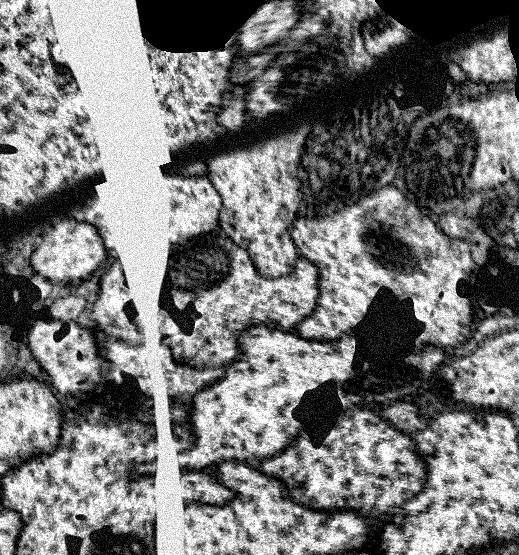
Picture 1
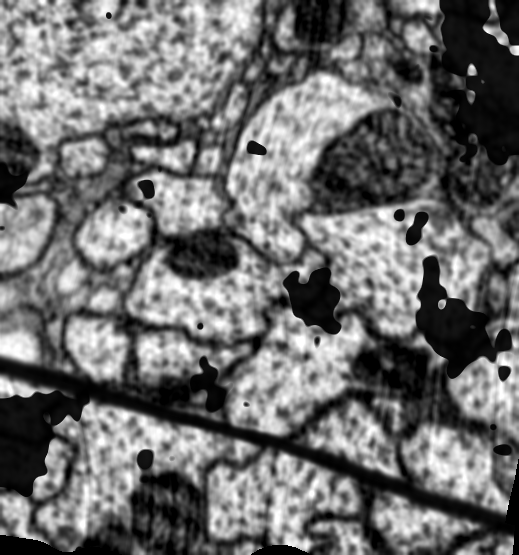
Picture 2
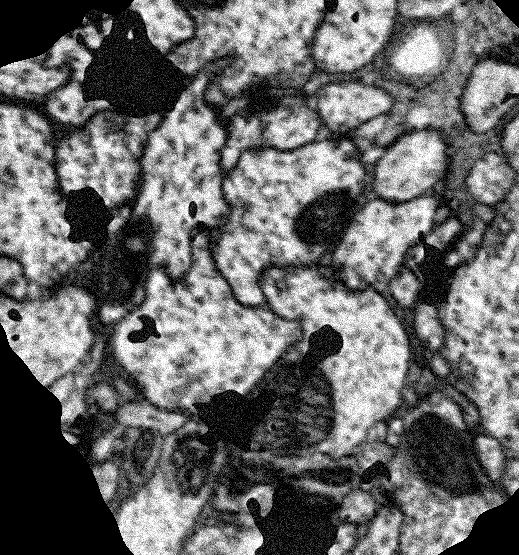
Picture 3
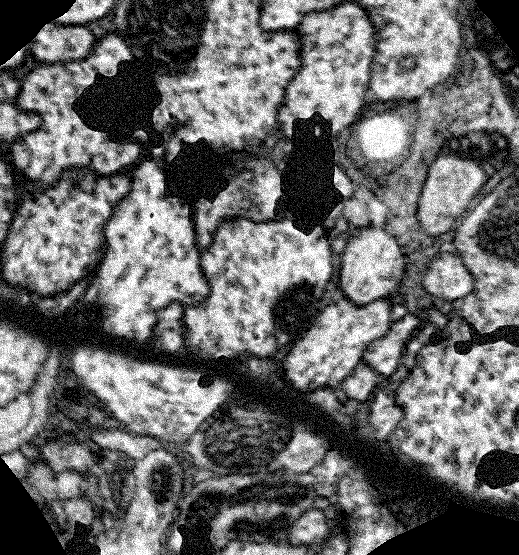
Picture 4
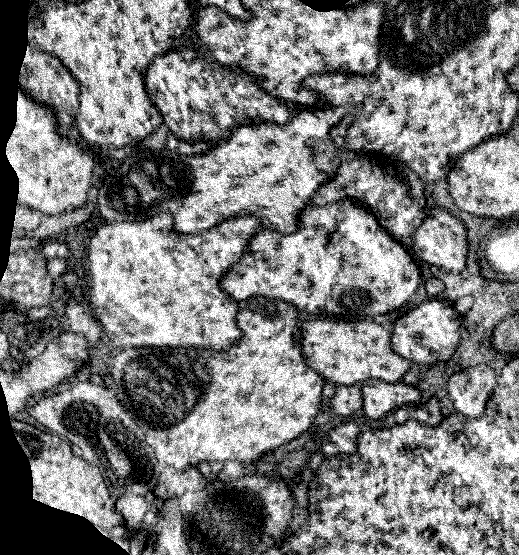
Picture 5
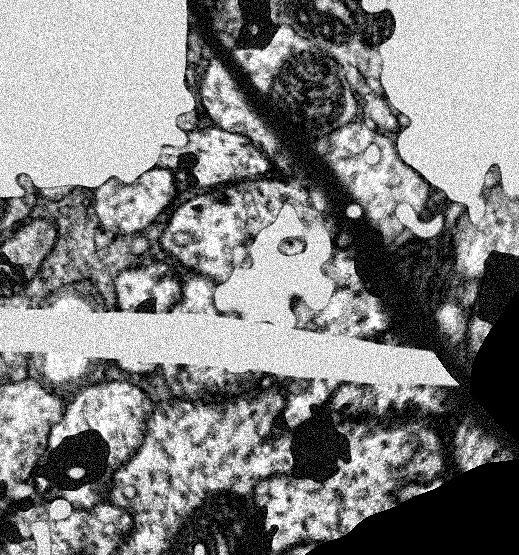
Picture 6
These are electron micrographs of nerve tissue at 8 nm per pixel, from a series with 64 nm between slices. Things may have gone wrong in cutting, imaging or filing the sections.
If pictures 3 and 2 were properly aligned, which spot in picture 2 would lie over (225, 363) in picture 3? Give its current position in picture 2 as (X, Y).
(395, 234)

